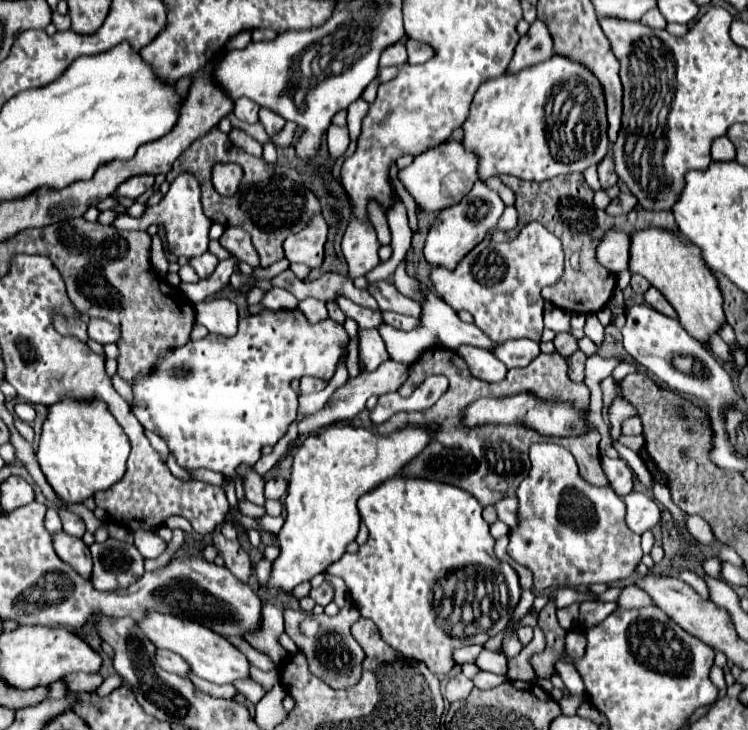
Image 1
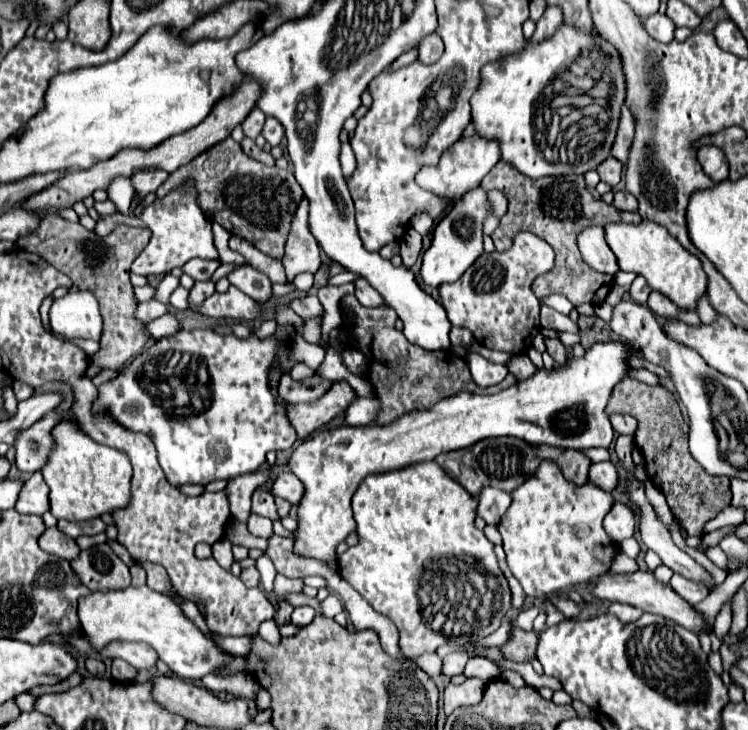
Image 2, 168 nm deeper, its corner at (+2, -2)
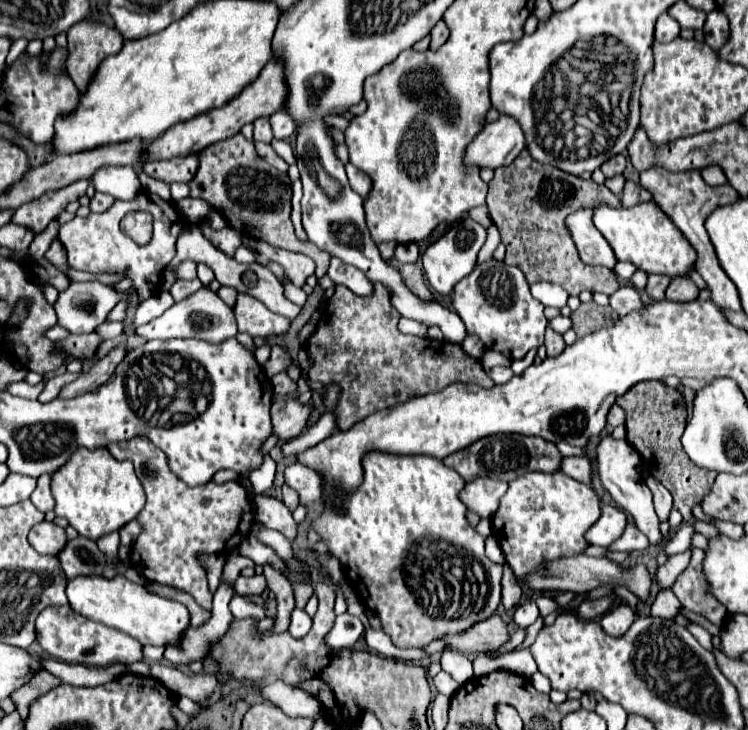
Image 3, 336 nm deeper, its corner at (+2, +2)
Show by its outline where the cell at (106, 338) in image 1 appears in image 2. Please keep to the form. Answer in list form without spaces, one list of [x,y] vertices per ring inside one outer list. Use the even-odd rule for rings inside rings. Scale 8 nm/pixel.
[[[74,290],[64,298],[54,300],[50,308],[50,326],[54,332],[68,338],[100,340],[102,316],[96,296],[90,292]]]

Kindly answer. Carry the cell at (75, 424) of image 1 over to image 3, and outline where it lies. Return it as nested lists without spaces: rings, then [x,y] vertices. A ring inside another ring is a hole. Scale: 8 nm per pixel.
[[[76,448],[70,460],[52,474],[52,496],[56,500],[56,516],[66,518],[80,536],[90,540],[120,530],[144,506],[144,488],[134,466],[128,460],[116,460],[106,448]]]

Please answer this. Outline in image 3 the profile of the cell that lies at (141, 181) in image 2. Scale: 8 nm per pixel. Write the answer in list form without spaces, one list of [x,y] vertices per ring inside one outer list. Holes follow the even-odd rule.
[[[190,154],[190,156],[184,156],[184,158],[174,158],[174,160],[152,160],[152,162],[146,162],[142,166],[142,170],[148,176],[162,180],[166,184],[188,182],[190,176],[194,176],[196,168],[198,168],[196,154]]]

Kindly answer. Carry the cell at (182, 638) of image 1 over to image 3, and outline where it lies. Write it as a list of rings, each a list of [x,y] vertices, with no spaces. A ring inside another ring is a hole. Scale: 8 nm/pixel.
[[[78,576],[74,580],[68,580],[66,588],[68,602],[74,612],[94,620],[102,622],[110,628],[116,628],[120,632],[130,634],[132,638],[140,640],[144,646],[178,646],[184,632],[190,626],[190,614],[184,604],[162,598],[158,594],[152,594],[146,590],[142,584],[134,584],[126,580],[124,576],[114,576],[114,578],[102,578],[102,576]]]

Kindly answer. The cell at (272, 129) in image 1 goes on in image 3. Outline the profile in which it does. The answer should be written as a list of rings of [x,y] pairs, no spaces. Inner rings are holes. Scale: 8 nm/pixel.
[[[278,110],[276,114],[270,116],[270,124],[272,124],[274,138],[280,138],[280,140],[290,138],[294,134],[294,130],[296,130],[294,120],[286,112],[282,112],[282,110]]]

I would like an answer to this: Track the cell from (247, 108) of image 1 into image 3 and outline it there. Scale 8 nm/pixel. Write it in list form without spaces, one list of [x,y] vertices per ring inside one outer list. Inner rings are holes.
[[[258,118],[252,124],[254,124],[254,140],[262,140],[262,142],[270,142],[272,140],[270,122],[266,118]]]

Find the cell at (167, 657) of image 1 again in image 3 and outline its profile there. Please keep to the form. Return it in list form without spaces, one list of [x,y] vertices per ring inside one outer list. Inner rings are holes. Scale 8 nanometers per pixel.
[[[50,606],[44,608],[36,620],[36,640],[40,646],[50,652],[54,658],[70,664],[86,664],[86,666],[110,666],[110,664],[134,664],[142,662],[142,644],[124,632],[118,632],[110,626],[92,622],[84,616],[78,616],[70,606]]]

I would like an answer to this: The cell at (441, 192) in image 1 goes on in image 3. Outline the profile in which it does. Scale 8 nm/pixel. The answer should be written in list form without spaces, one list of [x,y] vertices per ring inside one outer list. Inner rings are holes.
[[[500,116],[496,122],[486,124],[482,132],[466,146],[464,164],[494,170],[494,168],[510,164],[518,156],[518,152],[522,152],[522,148],[524,148],[524,136],[522,136],[522,130],[518,128],[518,122],[510,116]]]

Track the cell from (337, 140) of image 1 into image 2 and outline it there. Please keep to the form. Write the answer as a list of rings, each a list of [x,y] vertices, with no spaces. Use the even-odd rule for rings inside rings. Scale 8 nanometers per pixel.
[[[342,144],[342,152],[340,152],[340,162],[342,162],[342,170],[344,170],[344,176],[350,178],[354,168],[356,168],[356,158],[354,158],[354,152],[350,148],[350,144]]]

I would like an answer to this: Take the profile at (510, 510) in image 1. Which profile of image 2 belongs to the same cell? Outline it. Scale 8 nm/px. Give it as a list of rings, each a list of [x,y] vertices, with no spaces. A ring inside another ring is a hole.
[[[486,486],[482,488],[482,492],[478,494],[478,508],[476,514],[480,518],[486,520],[486,524],[498,524],[498,520],[502,518],[502,514],[508,510],[510,506],[510,494],[502,492],[498,488]]]

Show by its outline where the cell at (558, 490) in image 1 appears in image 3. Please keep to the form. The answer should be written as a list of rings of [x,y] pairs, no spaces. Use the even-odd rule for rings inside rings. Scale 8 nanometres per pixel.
[[[528,472],[508,484],[508,492],[502,496],[500,508],[492,518],[492,526],[508,564],[514,574],[524,580],[544,564],[584,554],[590,546],[584,534],[598,518],[600,498],[590,486],[566,476],[564,472]]]

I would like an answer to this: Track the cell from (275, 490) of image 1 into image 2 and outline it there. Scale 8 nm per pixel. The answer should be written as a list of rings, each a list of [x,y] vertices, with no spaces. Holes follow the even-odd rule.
[[[280,472],[274,478],[274,488],[272,488],[274,496],[286,498],[296,506],[302,500],[302,492],[304,492],[304,486],[292,472]]]

